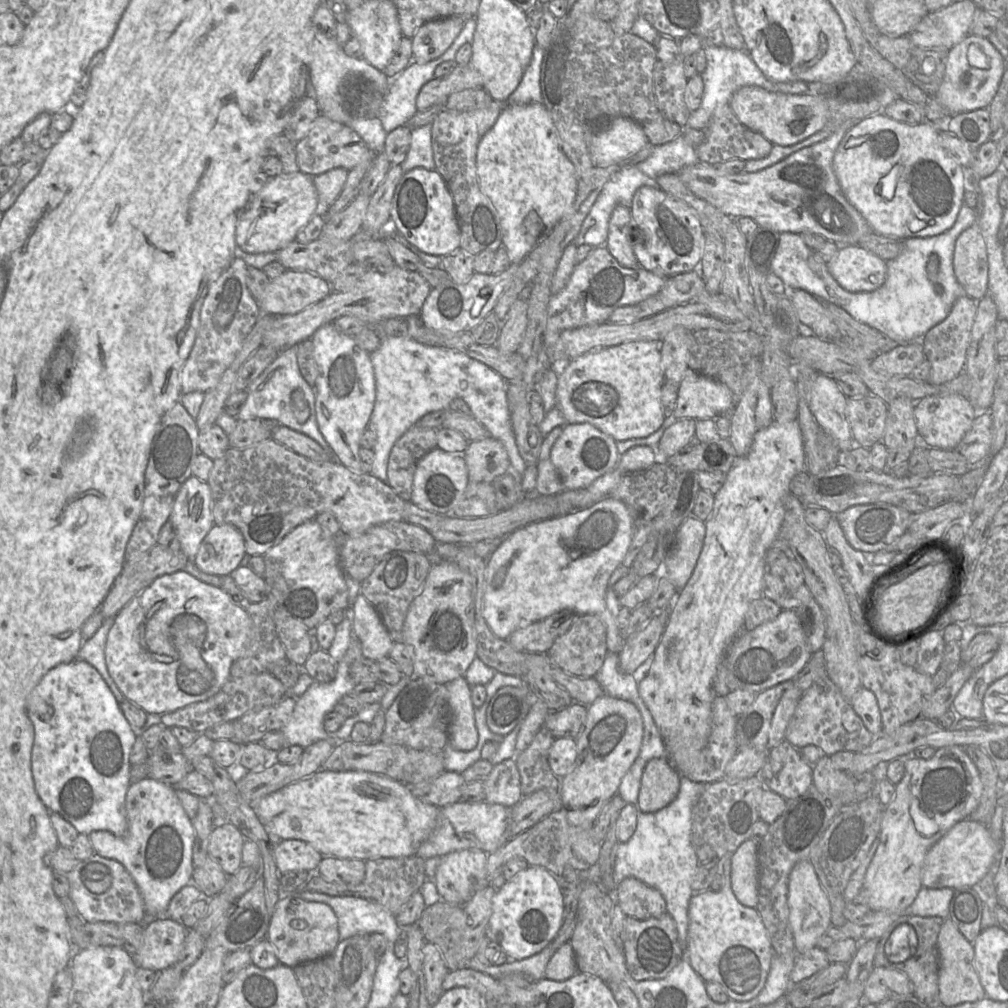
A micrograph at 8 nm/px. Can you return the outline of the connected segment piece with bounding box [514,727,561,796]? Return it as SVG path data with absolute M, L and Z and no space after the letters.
M544 727L535 735L530 745L514 760L520 774L520 789L523 796L538 790L558 790L561 778L556 776L548 763L549 750L555 738Z

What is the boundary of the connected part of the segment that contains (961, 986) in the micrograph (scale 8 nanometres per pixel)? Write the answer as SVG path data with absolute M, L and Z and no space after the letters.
M950 917L944 920L938 935L940 956L939 992L941 1005L957 1006L966 1002L977 1002L986 997L975 968L974 947L959 931Z

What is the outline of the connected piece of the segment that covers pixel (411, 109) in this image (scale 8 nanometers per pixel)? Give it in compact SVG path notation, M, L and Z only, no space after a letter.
M475 17L466 18L462 31L452 45L440 57L422 64L411 61L398 75L394 78L390 78L387 94L383 98L377 117L387 134L400 126L407 125L409 120L417 112L416 98L422 86L434 78L434 71L439 64L445 61L454 60L456 52L463 44L472 43L475 29Z

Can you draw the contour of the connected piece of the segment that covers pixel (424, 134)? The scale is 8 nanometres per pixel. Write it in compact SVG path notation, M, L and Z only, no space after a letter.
M432 124L411 130L411 142L405 161L400 164L404 173L414 168L435 170L431 144Z

